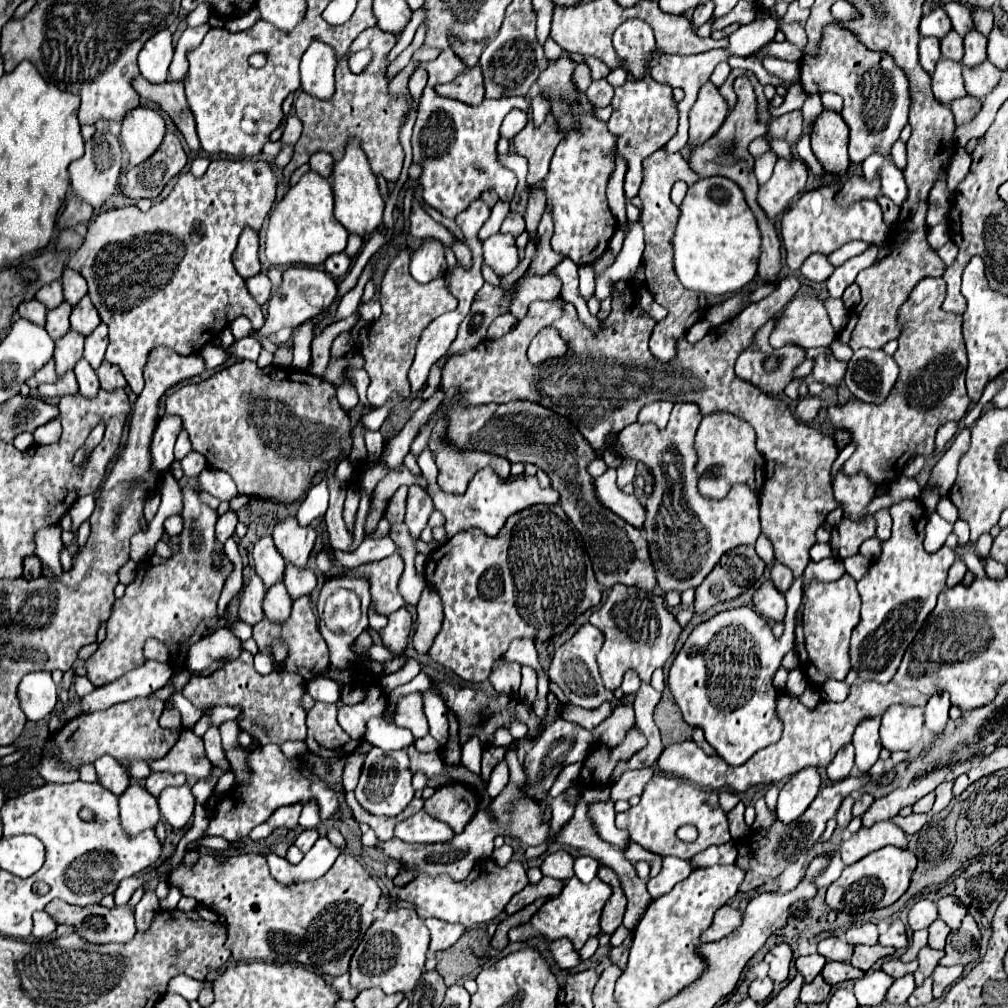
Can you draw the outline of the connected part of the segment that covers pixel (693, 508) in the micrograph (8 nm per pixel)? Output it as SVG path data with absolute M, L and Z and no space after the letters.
M677 402L665 430L657 430L653 424L635 422L625 426L617 438L617 450L621 456L645 462L655 476L655 490L645 505L646 520L650 520L645 530L647 538L654 537L656 515L659 508L665 506L665 544L649 544L657 582L663 592L685 592L691 586L699 586L725 552L741 544L755 546L761 534L759 498L747 486L733 486L733 494L725 500L707 500L697 492L697 454L693 448L693 438L701 420L703 414L697 404Z

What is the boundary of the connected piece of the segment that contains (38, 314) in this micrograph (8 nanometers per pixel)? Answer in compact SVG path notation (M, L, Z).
M29 300L29 302L23 302L19 306L19 316L37 324L37 326L43 326L45 324L45 314L47 314L47 308L39 302L39 300Z

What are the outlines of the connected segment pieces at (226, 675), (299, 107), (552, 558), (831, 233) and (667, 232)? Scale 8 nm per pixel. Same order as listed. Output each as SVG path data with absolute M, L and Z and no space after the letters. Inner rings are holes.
M243 652L233 664L219 668L209 676L191 674L189 682L183 686L181 694L199 710L207 710L209 706L237 706L241 714L235 718L243 732L249 732L259 746L265 744L283 744L287 740L305 740L305 710L301 706L301 696L307 690L307 682L301 674L291 672L271 672L261 676L253 668L253 654Z
M377 26L363 30L355 42L351 44L351 50L371 50L373 60L369 62L369 68L365 72L353 74L347 66L347 62L339 62L335 70L335 94L329 100L317 100L309 98L307 92L301 92L295 100L295 112L297 118L303 122L303 134L299 142L295 144L295 154L291 162L283 168L283 176L289 178L301 164L305 164L313 152L325 150L335 160L341 160L345 154L345 148L349 140L359 138L361 148L369 158L369 166L375 174L385 176L385 180L397 180L403 168L403 148L399 144L399 126L401 116L407 110L407 102L403 98L391 98L387 90L385 80L385 54L395 46L397 38L393 34L381 32Z
M535 504L509 516L507 524L493 538L485 536L485 532L477 528L455 534L427 556L425 578L439 592L445 612L443 626L427 654L431 660L451 668L467 682L487 680L489 666L493 666L493 662L509 648L511 640L521 636L531 640L551 640L577 616L601 602L601 590L597 586L589 554L585 552L577 528L573 528L573 522L563 514L559 504ZM501 612L507 612L513 620L513 626L505 636L497 636L493 632L493 620Z
M819 186L811 192L805 192L783 216L781 220L783 244L787 248L787 266L791 270L799 270L801 262L813 254L831 254L851 240L863 240L869 244L883 244L889 234L889 226L883 220L881 206L875 200L863 200L849 208L839 208L833 204L833 186Z
M657 150L653 156L649 156L649 160L645 160L643 172L645 172L645 176L643 176L639 198L641 198L641 204L643 204L641 226L645 230L645 252L643 252L645 288L651 292L651 296L655 298L657 304L661 304L663 308L669 310L667 318L655 324L649 348L653 352L653 356L657 356L657 360L669 362L677 356L677 344L679 344L679 338L683 338L685 332L689 330L689 320L691 320L691 326L693 326L695 322L703 320L705 314L707 314L705 296L699 294L699 292L689 292L677 280L677 276L673 272L673 248L671 248L671 236L673 236L673 230L675 230L677 214L679 214L679 208L669 198L671 188L677 180L684 181L691 186L699 176L689 168L689 162L679 152L677 154L667 154L665 150Z

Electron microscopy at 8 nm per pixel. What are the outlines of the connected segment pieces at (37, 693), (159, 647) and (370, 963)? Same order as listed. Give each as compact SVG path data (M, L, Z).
M31 672L19 684L19 702L27 720L43 720L53 714L57 704L57 686L51 672Z
M149 640L145 644L145 658L147 660L159 660L159 662L167 662L167 646L159 640Z
M389 910L383 918L375 920L365 932L357 952L351 958L349 974L355 990L381 988L385 994L411 992L425 968L425 954L429 948L429 930L415 910Z

